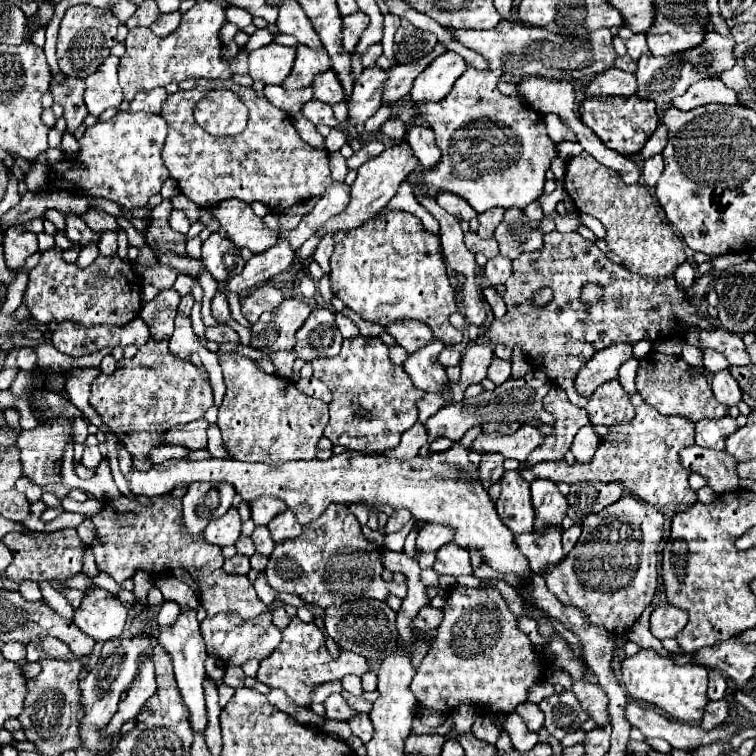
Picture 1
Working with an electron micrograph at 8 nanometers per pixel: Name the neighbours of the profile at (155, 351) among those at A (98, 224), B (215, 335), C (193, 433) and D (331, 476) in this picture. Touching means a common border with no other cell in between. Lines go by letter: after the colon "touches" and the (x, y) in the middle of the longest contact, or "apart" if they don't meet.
A: apart
B: apart
C: touches (180, 425)
D: touches (142, 470)

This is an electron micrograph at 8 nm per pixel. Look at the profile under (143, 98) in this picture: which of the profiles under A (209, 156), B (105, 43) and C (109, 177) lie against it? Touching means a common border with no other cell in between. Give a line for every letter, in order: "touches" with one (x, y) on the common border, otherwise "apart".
A: touches (162, 103)
B: apart
C: touches (144, 112)

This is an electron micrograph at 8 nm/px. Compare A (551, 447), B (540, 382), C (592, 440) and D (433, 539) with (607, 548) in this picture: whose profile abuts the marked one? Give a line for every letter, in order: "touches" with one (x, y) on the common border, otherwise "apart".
A: apart
B: apart
C: apart
D: apart

